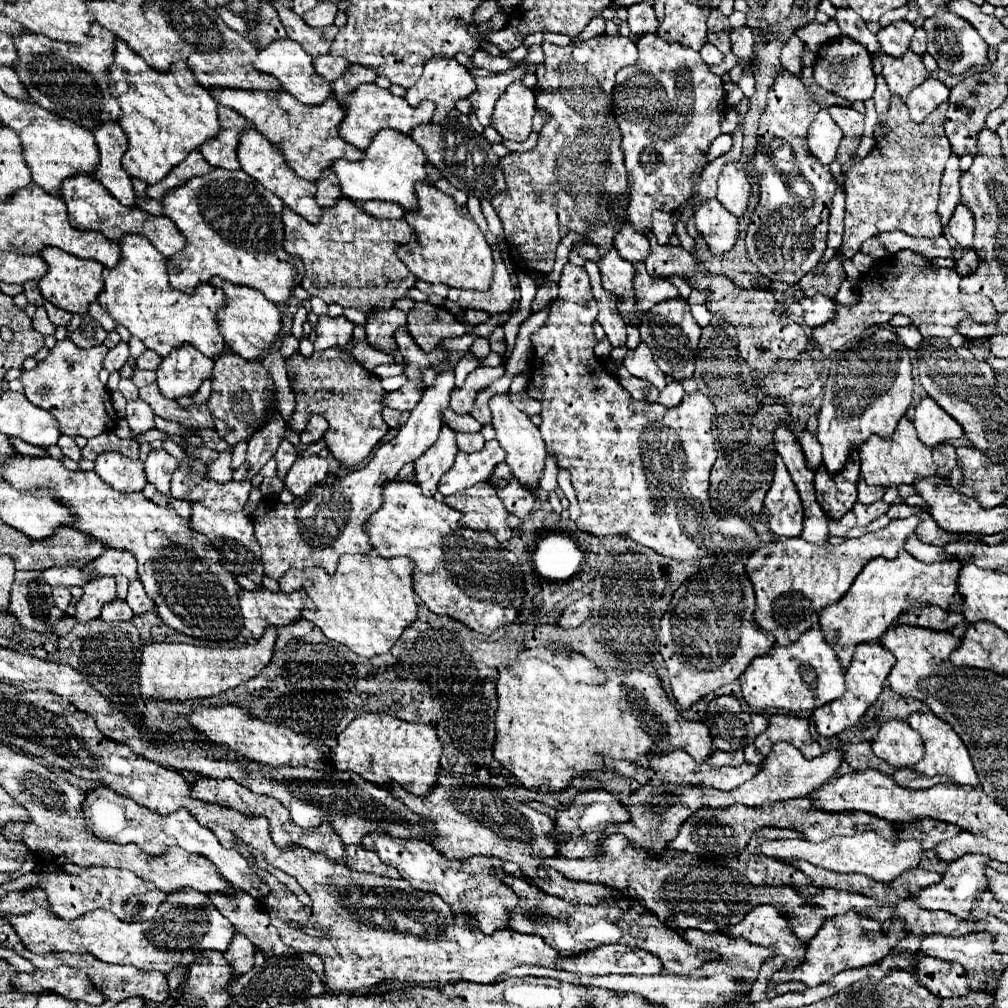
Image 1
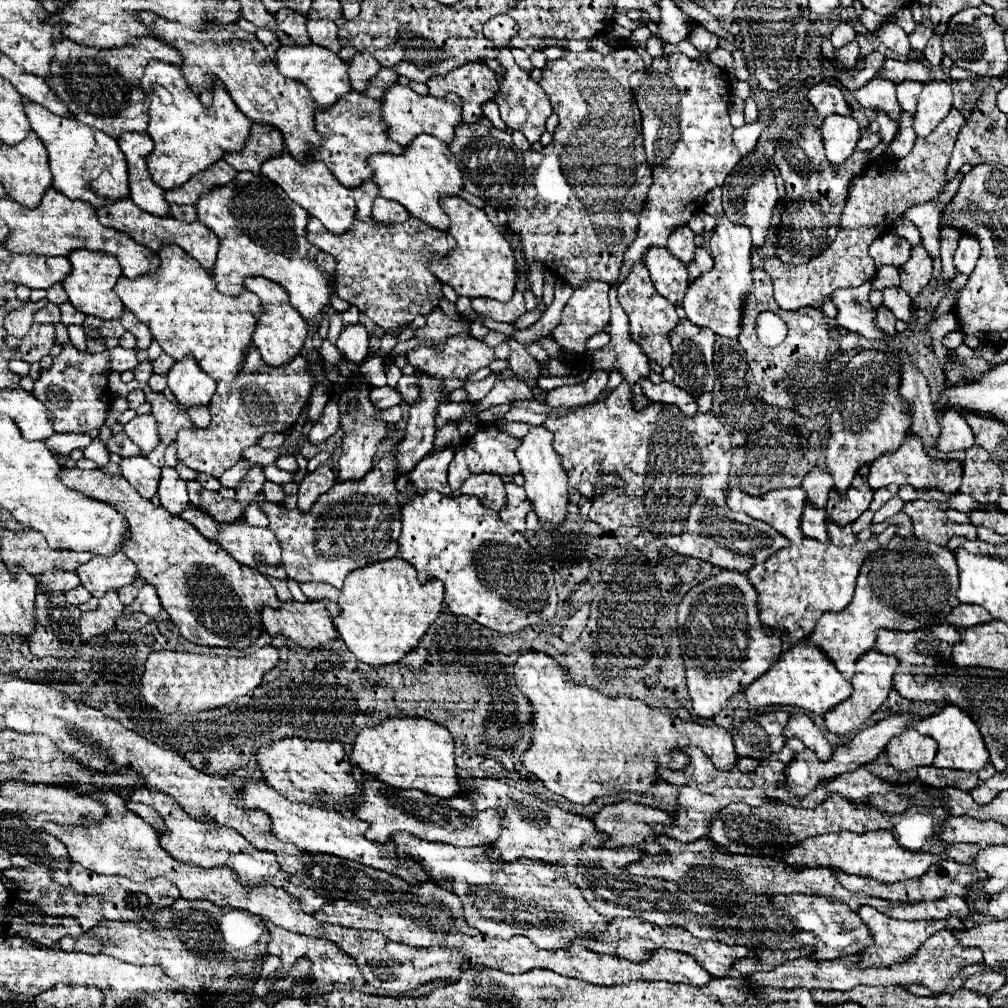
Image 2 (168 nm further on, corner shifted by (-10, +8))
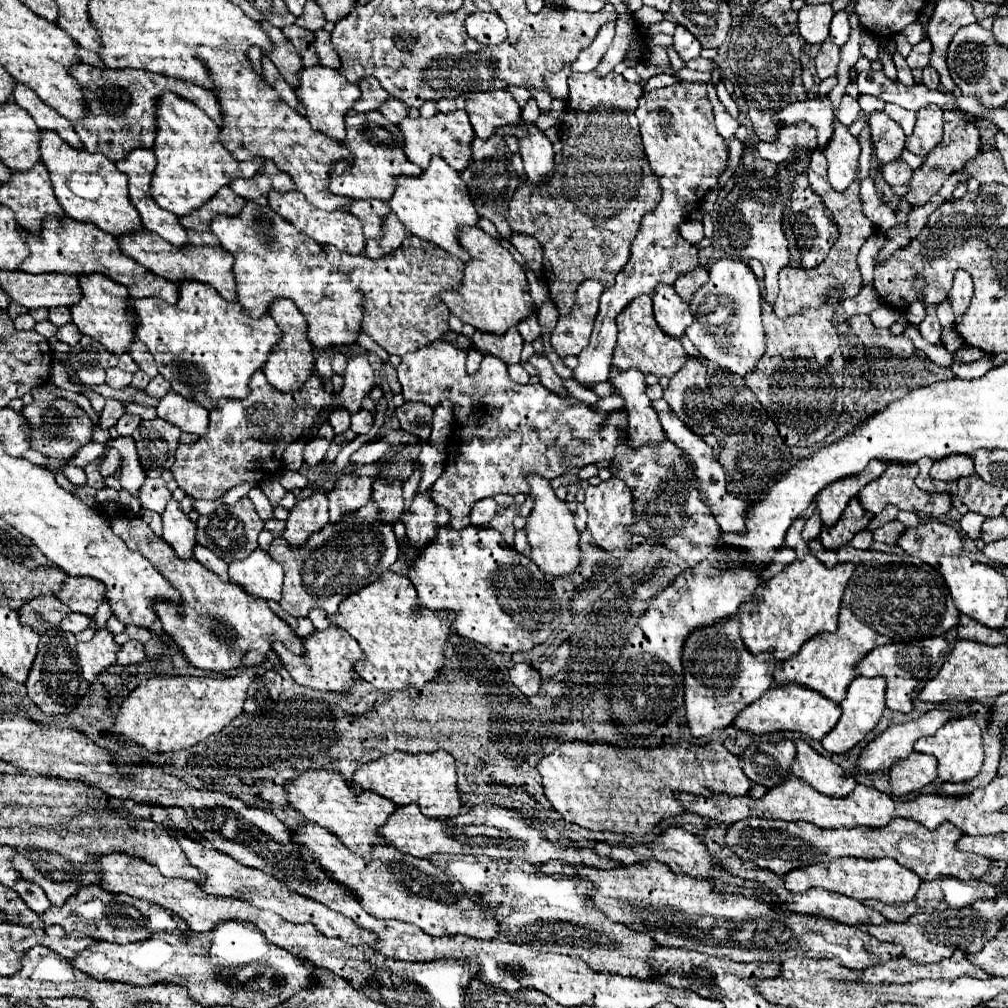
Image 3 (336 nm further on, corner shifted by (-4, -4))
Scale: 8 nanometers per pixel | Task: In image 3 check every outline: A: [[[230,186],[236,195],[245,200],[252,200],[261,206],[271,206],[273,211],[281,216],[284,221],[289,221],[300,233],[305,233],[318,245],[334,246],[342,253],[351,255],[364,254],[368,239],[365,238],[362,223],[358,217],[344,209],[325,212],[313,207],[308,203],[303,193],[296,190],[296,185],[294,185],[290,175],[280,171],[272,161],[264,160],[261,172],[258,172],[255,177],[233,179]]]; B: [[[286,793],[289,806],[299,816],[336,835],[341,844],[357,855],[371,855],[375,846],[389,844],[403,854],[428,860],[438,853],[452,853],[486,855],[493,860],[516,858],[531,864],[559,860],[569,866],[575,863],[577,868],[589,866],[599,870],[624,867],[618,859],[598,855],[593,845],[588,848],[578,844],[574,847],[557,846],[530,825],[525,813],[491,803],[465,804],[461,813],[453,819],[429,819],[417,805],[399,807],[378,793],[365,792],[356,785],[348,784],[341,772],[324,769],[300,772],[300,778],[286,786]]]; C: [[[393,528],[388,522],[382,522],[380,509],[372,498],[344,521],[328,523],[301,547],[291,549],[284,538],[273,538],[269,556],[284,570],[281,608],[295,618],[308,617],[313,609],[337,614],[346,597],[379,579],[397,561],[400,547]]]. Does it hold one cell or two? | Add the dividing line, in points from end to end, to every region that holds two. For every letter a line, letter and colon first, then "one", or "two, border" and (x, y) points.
A: two, border (295, 190), (286, 192), (272, 190), (267, 196), (268, 205)
B: two, border (397, 805), (396, 809), (379, 828), (380, 836), (386, 843)
C: one

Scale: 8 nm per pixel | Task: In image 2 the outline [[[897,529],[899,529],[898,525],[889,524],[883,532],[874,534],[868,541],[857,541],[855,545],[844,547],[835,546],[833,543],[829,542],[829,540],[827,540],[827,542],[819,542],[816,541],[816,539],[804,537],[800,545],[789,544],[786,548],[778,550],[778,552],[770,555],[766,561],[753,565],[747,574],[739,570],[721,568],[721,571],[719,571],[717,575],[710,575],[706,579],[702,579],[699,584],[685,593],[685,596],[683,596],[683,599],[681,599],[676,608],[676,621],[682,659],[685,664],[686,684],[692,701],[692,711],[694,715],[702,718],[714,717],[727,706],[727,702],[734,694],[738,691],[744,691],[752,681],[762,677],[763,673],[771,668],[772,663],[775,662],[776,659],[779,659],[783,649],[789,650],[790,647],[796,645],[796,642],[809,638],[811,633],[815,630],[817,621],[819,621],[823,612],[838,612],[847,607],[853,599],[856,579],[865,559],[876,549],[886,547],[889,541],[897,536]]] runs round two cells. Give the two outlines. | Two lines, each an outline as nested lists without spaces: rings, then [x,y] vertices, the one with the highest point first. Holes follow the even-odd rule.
[[[889,524],[883,532],[874,534],[868,541],[857,541],[855,545],[839,547],[829,542],[804,537],[800,545],[789,544],[786,548],[773,553],[766,561],[757,563],[747,573],[749,581],[757,589],[759,619],[763,625],[776,630],[780,634],[782,648],[789,650],[796,642],[809,638],[815,630],[823,612],[842,611],[853,599],[856,579],[867,557],[880,547],[886,547],[893,537],[897,536],[898,525]]]
[[[721,568],[717,575],[702,579],[678,603],[677,633],[694,715],[714,717],[734,694],[762,677],[781,656],[780,634],[759,619],[758,595],[747,574]]]

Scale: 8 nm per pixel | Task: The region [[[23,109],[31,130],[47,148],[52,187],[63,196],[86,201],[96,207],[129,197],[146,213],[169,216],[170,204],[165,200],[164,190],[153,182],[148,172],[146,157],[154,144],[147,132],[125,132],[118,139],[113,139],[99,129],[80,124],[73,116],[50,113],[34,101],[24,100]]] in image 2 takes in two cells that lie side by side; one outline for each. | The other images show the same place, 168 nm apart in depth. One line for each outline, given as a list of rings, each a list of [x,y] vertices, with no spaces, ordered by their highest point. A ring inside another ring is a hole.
[[[24,100],[23,109],[31,130],[47,148],[54,189],[69,199],[86,201],[96,207],[129,197],[127,163],[116,139],[80,124],[73,116],[50,113],[34,101]]]
[[[125,132],[117,140],[128,169],[128,188],[131,201],[145,211],[157,216],[169,216],[164,190],[153,182],[148,172],[146,157],[154,147],[147,132]]]

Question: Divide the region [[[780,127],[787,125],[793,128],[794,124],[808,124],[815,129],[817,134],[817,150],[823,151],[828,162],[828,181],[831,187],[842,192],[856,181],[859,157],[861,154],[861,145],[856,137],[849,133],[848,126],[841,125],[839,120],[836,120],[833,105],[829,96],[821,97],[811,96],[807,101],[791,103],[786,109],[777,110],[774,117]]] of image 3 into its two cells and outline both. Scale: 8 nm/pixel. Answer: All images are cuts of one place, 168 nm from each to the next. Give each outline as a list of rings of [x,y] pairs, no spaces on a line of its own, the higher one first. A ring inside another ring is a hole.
[[[813,95],[807,101],[791,103],[788,108],[777,110],[774,119],[777,120],[780,127],[787,125],[788,127],[793,128],[794,124],[799,123],[811,125],[817,134],[817,150],[823,151],[825,150],[826,145],[828,145],[830,138],[834,135],[836,114],[829,96],[818,99]]]
[[[839,120],[834,121],[834,135],[830,138],[828,145],[826,145],[826,148],[822,153],[825,154],[829,164],[828,181],[835,191],[842,192],[856,181],[861,145],[859,145],[856,137],[853,137],[853,135],[849,133],[848,126],[841,125]]]

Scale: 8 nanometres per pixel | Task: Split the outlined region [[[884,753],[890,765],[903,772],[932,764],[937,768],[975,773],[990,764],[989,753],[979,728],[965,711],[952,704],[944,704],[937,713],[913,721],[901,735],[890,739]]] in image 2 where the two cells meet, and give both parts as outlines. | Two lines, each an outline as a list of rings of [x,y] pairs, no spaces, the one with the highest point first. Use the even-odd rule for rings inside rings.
[[[944,704],[937,713],[932,713],[921,720],[913,721],[912,727],[918,733],[933,738],[938,744],[937,754],[933,760],[933,766],[951,770],[980,772],[990,764],[989,753],[983,742],[983,736],[974,721],[965,713],[952,704]]]
[[[907,726],[901,735],[890,739],[884,753],[891,766],[897,771],[908,772],[911,769],[933,764],[938,744],[927,735],[918,733],[914,727]]]

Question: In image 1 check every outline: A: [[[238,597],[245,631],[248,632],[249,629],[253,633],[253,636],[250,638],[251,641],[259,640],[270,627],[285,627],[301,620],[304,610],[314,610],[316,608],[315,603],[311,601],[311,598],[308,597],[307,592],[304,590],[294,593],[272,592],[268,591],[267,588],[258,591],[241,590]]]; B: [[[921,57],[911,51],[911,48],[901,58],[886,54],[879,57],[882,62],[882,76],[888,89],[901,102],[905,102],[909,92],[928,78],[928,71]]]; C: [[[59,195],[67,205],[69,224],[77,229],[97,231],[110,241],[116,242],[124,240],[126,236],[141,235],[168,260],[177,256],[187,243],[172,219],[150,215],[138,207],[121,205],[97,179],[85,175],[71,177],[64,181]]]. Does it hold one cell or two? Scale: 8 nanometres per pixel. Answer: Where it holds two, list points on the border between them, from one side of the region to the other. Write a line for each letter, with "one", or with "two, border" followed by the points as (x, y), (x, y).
A: one
B: one
C: one

